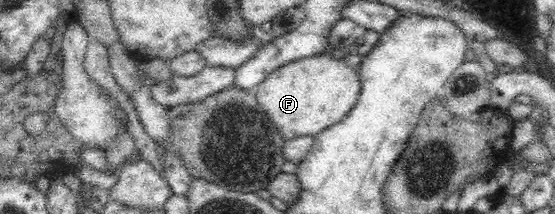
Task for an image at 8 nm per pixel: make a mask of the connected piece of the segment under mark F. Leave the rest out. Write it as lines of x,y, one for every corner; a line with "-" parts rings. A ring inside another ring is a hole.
320,53
277,68
255,86
253,93
280,137
287,141
299,136
317,135
346,116
358,100
360,79
343,59
332,59
332,55

